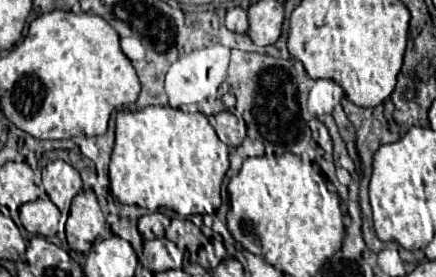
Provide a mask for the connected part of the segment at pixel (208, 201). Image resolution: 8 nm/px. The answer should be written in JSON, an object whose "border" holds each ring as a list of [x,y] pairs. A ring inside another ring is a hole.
{"border":[[[145,106],[135,112],[117,112],[115,122],[109,182],[121,204],[135,204],[149,212],[169,208],[181,216],[213,215],[221,206],[219,190],[229,168],[229,152],[205,114],[187,114],[171,106]]]}

